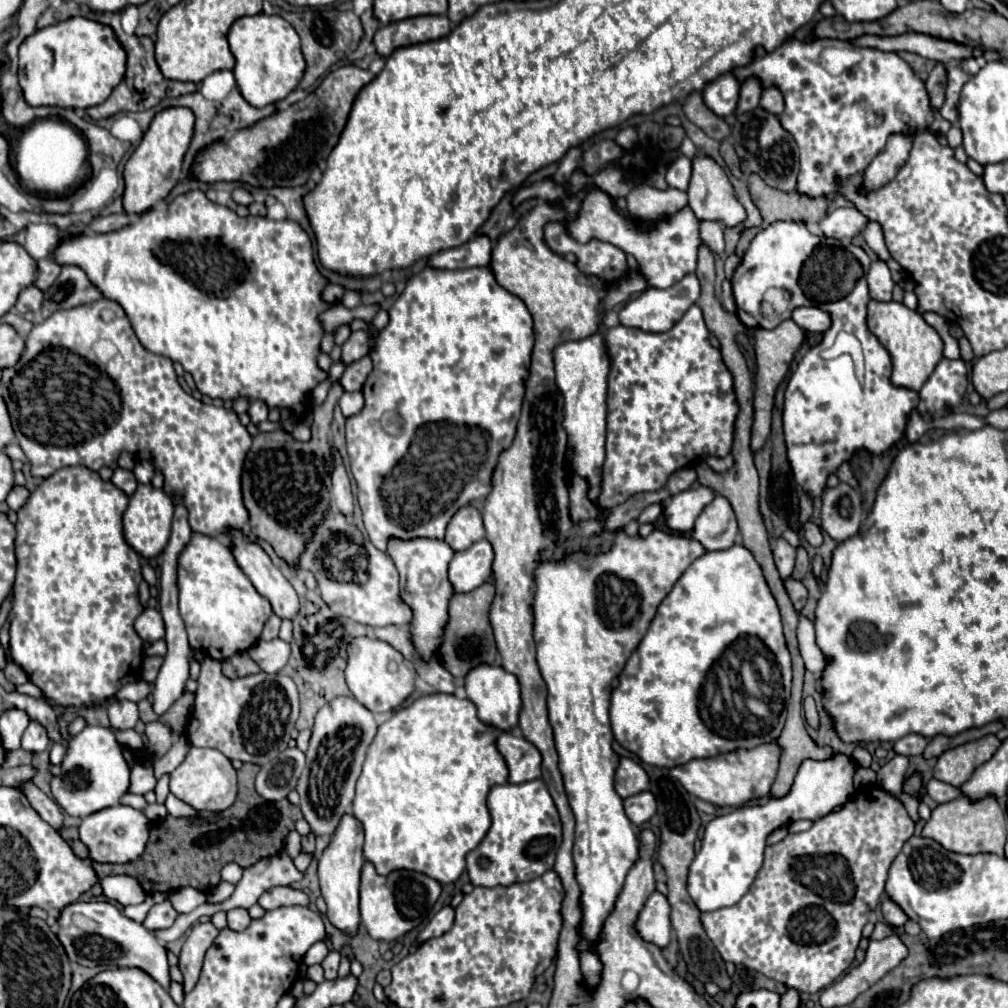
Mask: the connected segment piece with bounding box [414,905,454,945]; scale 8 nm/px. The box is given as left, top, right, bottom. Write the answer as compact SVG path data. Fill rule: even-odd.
M446 905L446 907L442 907L442 909L432 917L432 921L424 927L424 931L418 933L414 945L420 945L420 943L424 943L424 941L428 941L428 939L432 939L432 937L444 935L444 933L452 927L452 923L454 923L454 909L452 909L450 905Z

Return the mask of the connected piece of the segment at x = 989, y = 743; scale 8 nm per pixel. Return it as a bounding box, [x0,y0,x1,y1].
[934,735,1000,787]

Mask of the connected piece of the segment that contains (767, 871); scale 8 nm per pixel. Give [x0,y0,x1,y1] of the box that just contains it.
[704,785,914,993]

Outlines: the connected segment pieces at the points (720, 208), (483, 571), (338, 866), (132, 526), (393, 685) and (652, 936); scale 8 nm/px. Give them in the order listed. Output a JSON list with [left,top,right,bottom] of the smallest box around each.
[[688,153,746,227],[448,539,494,593],[318,813,364,933],[124,483,174,559],[344,637,414,713],[636,891,672,949]]

